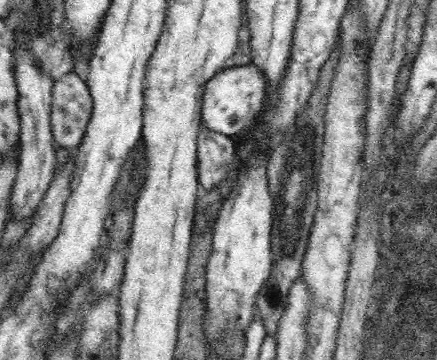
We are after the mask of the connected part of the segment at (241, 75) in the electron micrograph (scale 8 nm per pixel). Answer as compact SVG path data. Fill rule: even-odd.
M254 63L233 66L228 64L207 83L203 96L202 121L211 130L227 136L241 135L262 110L267 95L267 80Z

